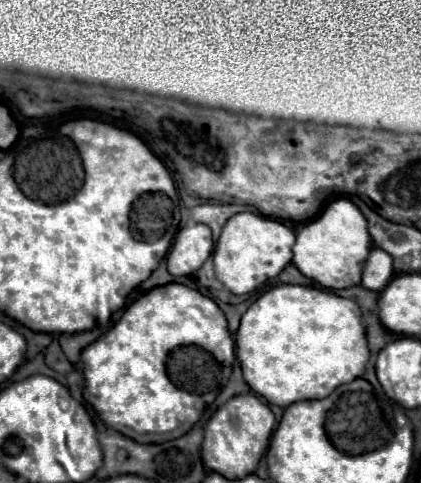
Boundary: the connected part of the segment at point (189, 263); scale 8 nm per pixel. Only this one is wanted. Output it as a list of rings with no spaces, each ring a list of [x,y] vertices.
[[[189,223],[177,233],[171,245],[171,251],[167,255],[167,269],[175,277],[191,275],[207,261],[211,251],[211,229],[201,223]]]

